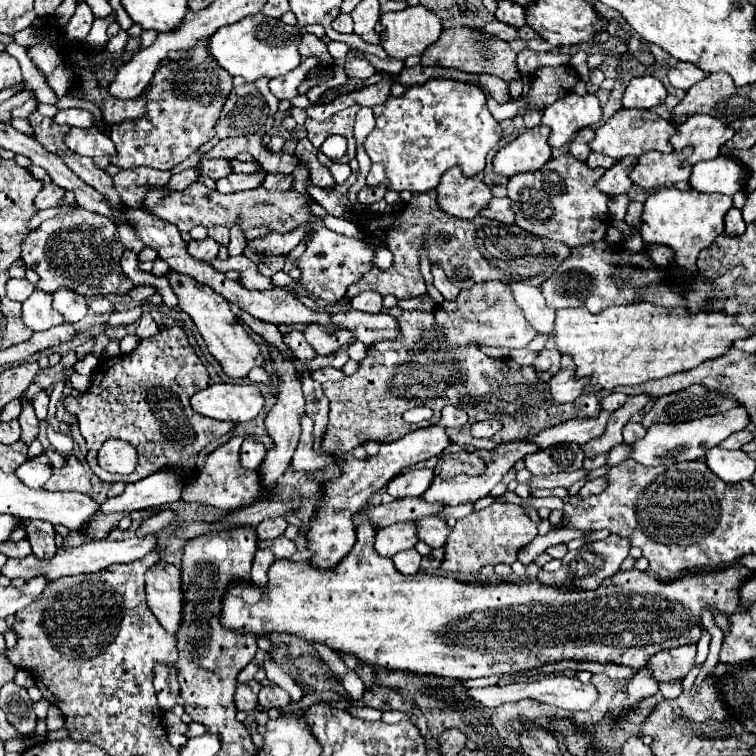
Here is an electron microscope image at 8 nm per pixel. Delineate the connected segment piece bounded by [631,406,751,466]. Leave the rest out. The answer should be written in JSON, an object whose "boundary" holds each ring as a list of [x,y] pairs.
{"boundary":[[[743,406],[731,408],[731,410],[721,412],[721,414],[703,416],[699,420],[691,420],[691,422],[655,424],[647,430],[647,436],[643,440],[633,444],[635,450],[631,452],[631,458],[637,460],[643,466],[659,466],[659,464],[675,464],[675,462],[685,462],[685,460],[697,460],[697,458],[703,458],[709,448],[717,446],[719,442],[729,438],[733,432],[739,432],[739,430],[747,428],[749,424],[751,424],[749,414],[745,414]]]}

